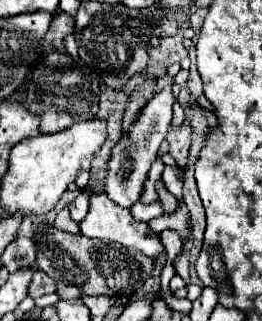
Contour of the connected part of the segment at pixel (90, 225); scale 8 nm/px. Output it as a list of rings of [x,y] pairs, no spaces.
[[[94,193],[90,195],[90,209],[86,219],[80,223],[82,233],[86,237],[96,237],[96,239],[104,239],[104,241],[112,241],[112,243],[120,243],[128,249],[138,249],[144,255],[152,255],[158,257],[164,253],[164,247],[158,239],[158,235],[148,227],[148,223],[140,223],[134,221],[130,215],[130,209],[124,209],[120,205],[116,205],[114,201],[110,201],[104,193]]]

